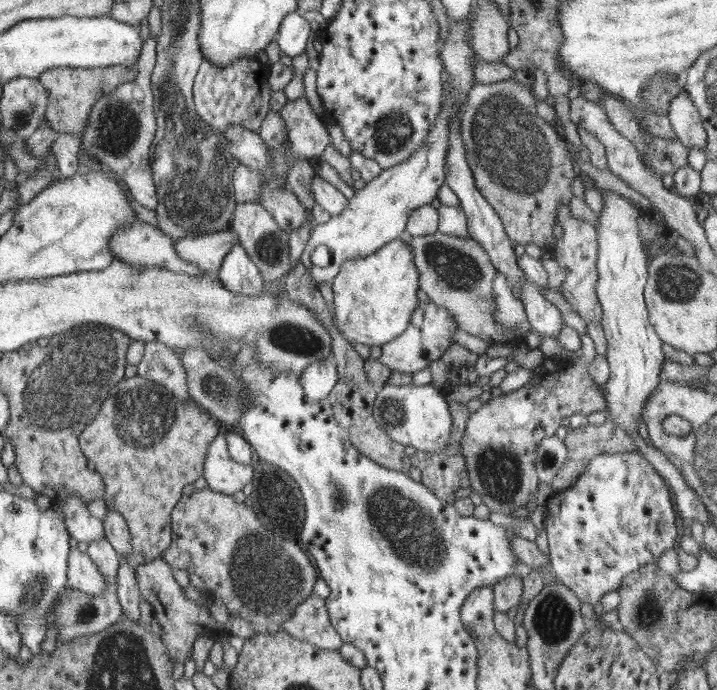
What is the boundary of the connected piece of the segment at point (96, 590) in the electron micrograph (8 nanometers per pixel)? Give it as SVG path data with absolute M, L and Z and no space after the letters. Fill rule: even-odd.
M71 548L70 564L67 566L67 585L91 595L99 595L112 588L106 583L90 556L76 548Z

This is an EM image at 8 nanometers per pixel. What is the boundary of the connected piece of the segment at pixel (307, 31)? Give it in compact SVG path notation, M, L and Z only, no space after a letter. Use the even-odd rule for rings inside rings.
M296 10L284 17L275 41L284 54L294 58L305 52L306 45L308 44L308 39L313 34L314 33L311 31L310 23L308 23L308 21L302 17L302 13Z

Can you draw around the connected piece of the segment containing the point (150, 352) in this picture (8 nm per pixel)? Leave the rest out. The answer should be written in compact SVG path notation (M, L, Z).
M157 340L146 342L145 353L137 364L137 374L168 387L184 402L193 402L188 392L188 375L182 359L167 345Z

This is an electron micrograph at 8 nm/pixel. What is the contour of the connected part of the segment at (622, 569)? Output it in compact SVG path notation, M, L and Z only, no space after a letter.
M622 452L622 453L605 453L596 455L590 460L588 466L585 468L577 481L566 489L554 492L548 499L546 508L548 510L548 517L544 522L546 530L546 538L548 539L548 548L550 550L551 568L556 573L556 578L563 583L570 591L576 595L581 602L588 602L588 604L598 604L602 596L612 591L619 591L622 579L628 574L638 571L641 566L650 563L657 563L660 556L664 552L674 548L678 543L677 538L680 530L680 518L676 511L674 499L670 496L671 489L665 482L665 479L658 471L641 455L640 452Z

